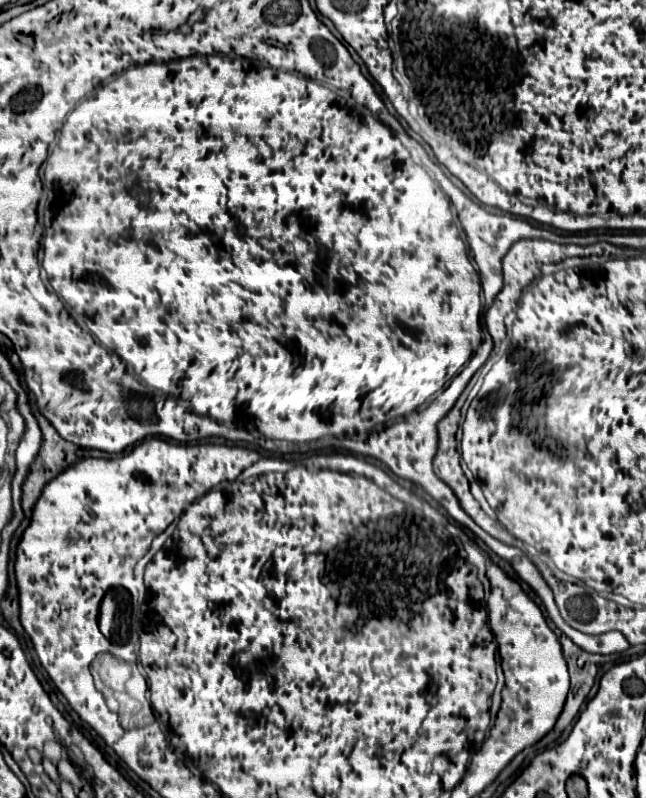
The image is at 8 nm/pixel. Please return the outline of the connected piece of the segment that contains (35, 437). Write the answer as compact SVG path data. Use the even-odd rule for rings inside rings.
M20 404L18 408L20 408L20 414L24 416L26 430L16 448L16 472L12 478L16 488L20 488L20 482L24 482L24 474L28 474L28 462L32 462L32 458L36 456L36 450L40 448L40 428L36 424L36 418L32 418L26 404Z

